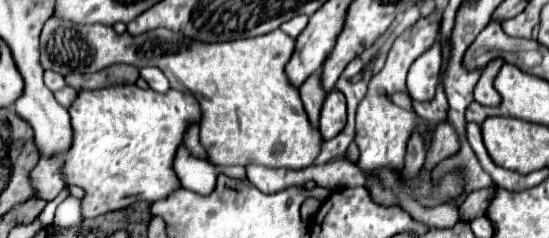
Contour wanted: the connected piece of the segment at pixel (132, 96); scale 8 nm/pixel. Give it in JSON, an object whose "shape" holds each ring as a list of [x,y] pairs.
{"shape":[[[114,85],[114,87],[106,87],[106,89],[98,89],[98,91],[82,91],[82,93],[78,93],[76,101],[72,103],[72,107],[70,107],[68,111],[70,111],[72,129],[74,129],[72,147],[70,147],[70,151],[58,155],[58,157],[50,157],[50,159],[40,157],[38,165],[36,165],[34,171],[32,171],[32,181],[34,181],[34,187],[36,187],[36,197],[46,199],[46,201],[52,201],[52,199],[62,191],[62,185],[64,185],[64,183],[78,185],[78,187],[86,189],[86,197],[82,199],[82,213],[84,213],[84,217],[98,217],[98,215],[104,215],[104,213],[114,211],[114,209],[130,207],[130,205],[136,203],[136,201],[154,203],[154,201],[166,199],[166,197],[170,197],[174,191],[182,189],[180,179],[178,179],[176,173],[174,173],[174,157],[176,157],[178,149],[184,145],[184,135],[186,135],[188,127],[190,127],[190,125],[200,125],[200,121],[202,121],[202,109],[200,109],[198,101],[194,101],[194,97],[192,97],[190,93],[182,93],[182,91],[176,91],[176,89],[170,89],[168,93],[156,93],[156,91],[152,91],[152,89],[140,89],[140,87],[136,87],[136,85]]]}

